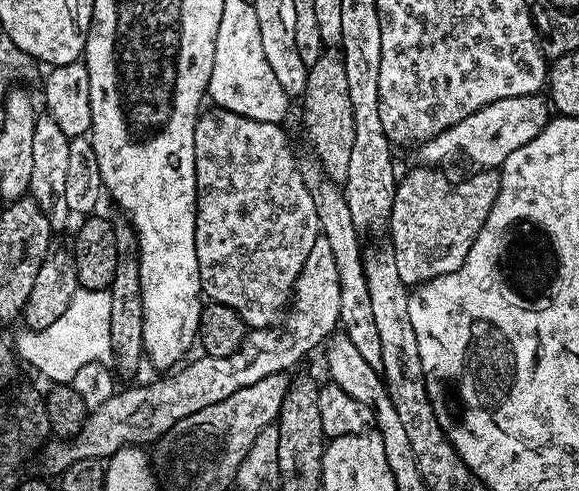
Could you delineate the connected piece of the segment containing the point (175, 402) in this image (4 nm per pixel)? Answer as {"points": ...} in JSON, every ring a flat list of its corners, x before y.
{"points":[[322,236,315,240,295,280,291,301,283,318,285,331,282,334,276,334,278,331,273,328,250,329,245,336,245,345,230,358,201,356,190,366,182,365,174,378,165,378,150,386,133,384,122,394,121,391,114,393,100,410,92,410,86,415,77,435,68,440,53,438,49,444,52,472,59,474,79,460,108,459,126,444,156,443,179,420,203,408,211,408,211,404,219,404,219,400,227,400,227,396,239,392,239,388,255,384,272,374,289,372,308,350,315,349,317,345,320,347,338,329,341,309,341,281,335,268,335,256]]}

